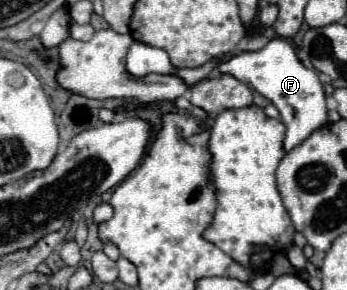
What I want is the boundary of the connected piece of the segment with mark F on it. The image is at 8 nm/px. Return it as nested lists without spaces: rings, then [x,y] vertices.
[[[273,38],[261,50],[241,52],[225,62],[219,62],[217,70],[221,74],[235,76],[237,80],[249,84],[261,96],[265,96],[267,100],[271,100],[275,104],[275,108],[281,114],[281,122],[287,128],[285,142],[283,142],[285,150],[291,150],[291,146],[299,146],[299,142],[303,142],[303,138],[307,138],[311,132],[315,132],[319,126],[323,126],[327,122],[325,92],[319,82],[319,76],[315,70],[305,68],[301,64],[293,46],[285,38]]]

